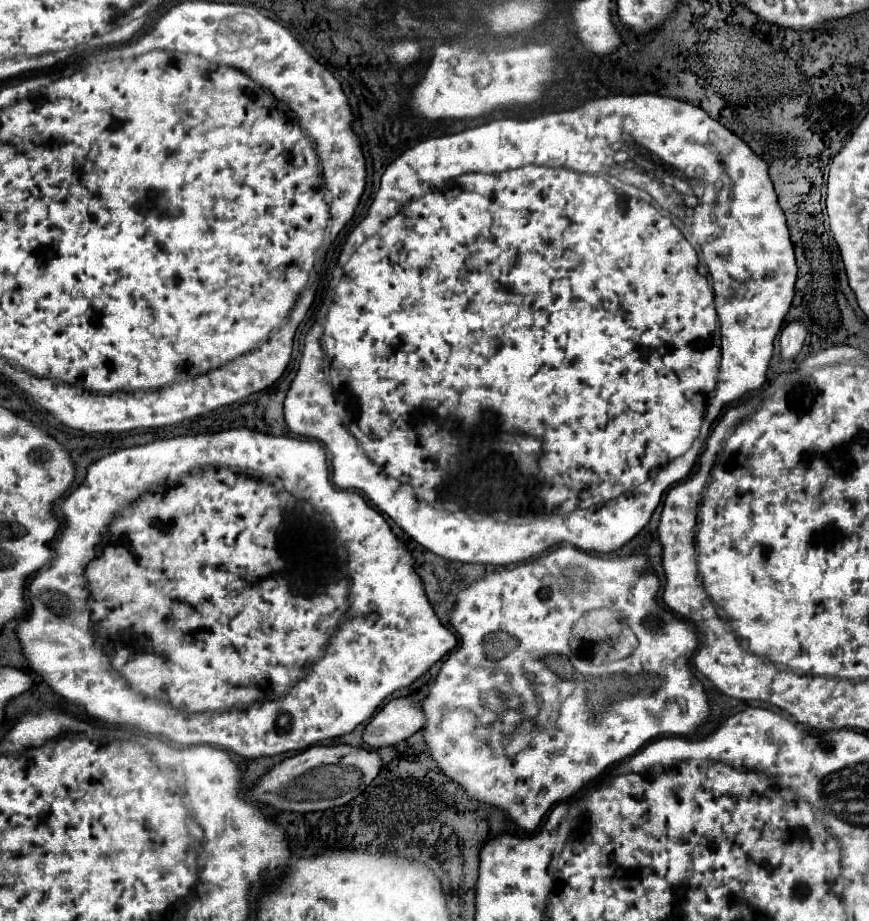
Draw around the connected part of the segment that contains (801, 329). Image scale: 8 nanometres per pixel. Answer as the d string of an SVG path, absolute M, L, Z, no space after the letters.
M792 320L786 324L786 328L780 334L780 352L784 360L794 360L798 356L806 334L808 334L808 328L804 320Z

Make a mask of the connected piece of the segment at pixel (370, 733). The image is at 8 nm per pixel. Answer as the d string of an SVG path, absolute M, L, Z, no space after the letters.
M410 698L390 700L366 726L364 742L370 748L398 744L424 726L424 710Z

